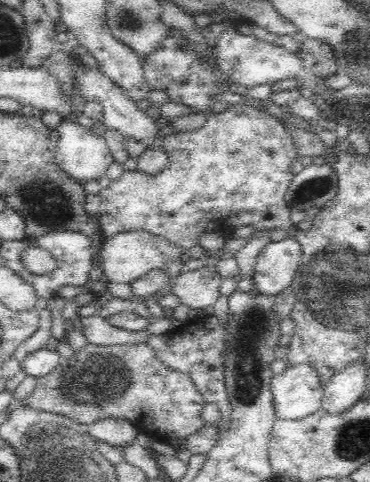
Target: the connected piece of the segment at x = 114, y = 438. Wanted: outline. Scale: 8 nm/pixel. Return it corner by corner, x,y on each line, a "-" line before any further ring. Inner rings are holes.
107,416
107,418
101,418
93,424
86,425
86,432
93,438
107,442
114,447
134,442
139,431
140,428
136,427
130,420
114,416

